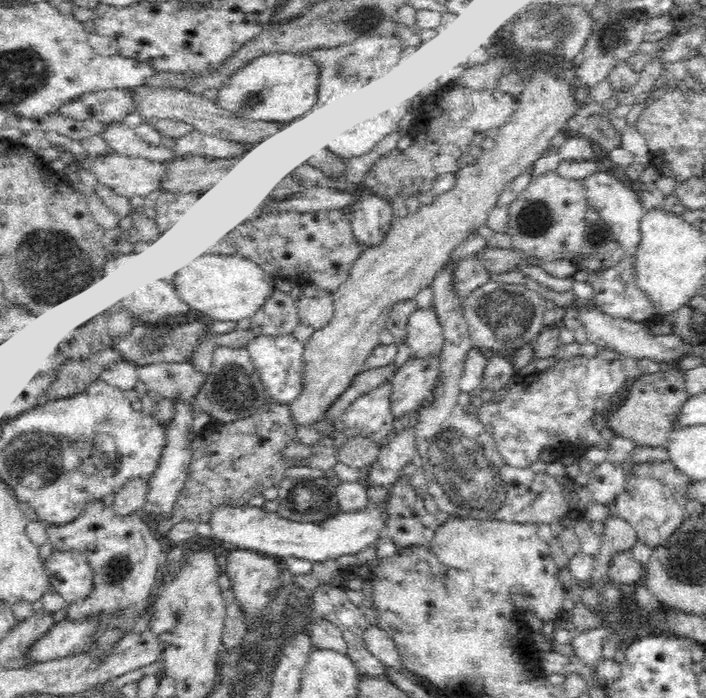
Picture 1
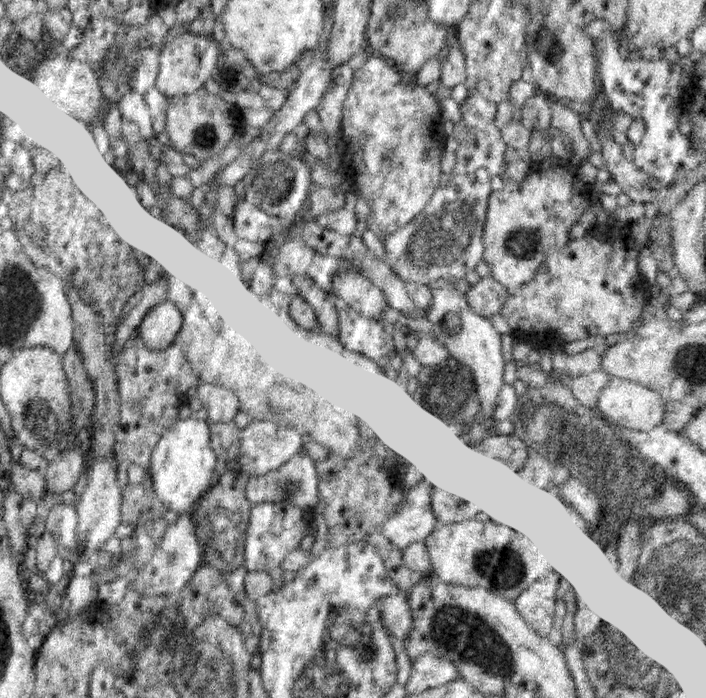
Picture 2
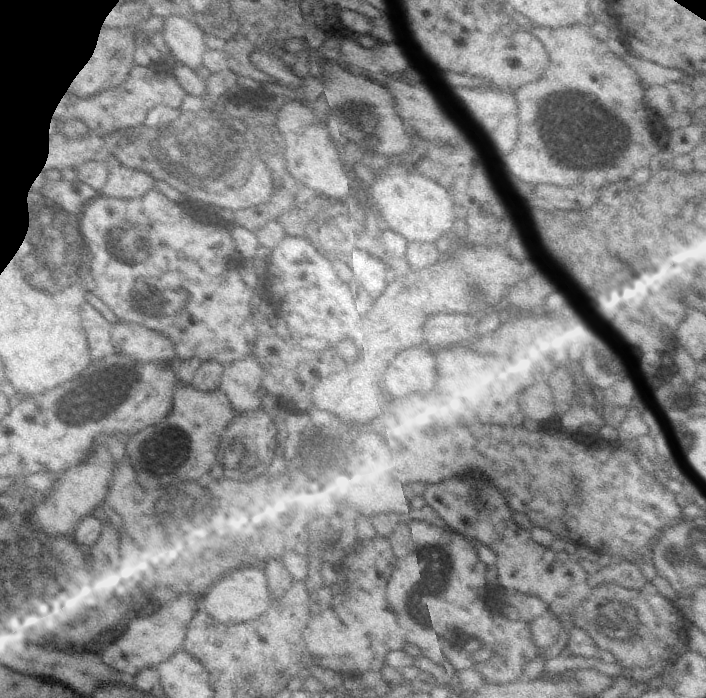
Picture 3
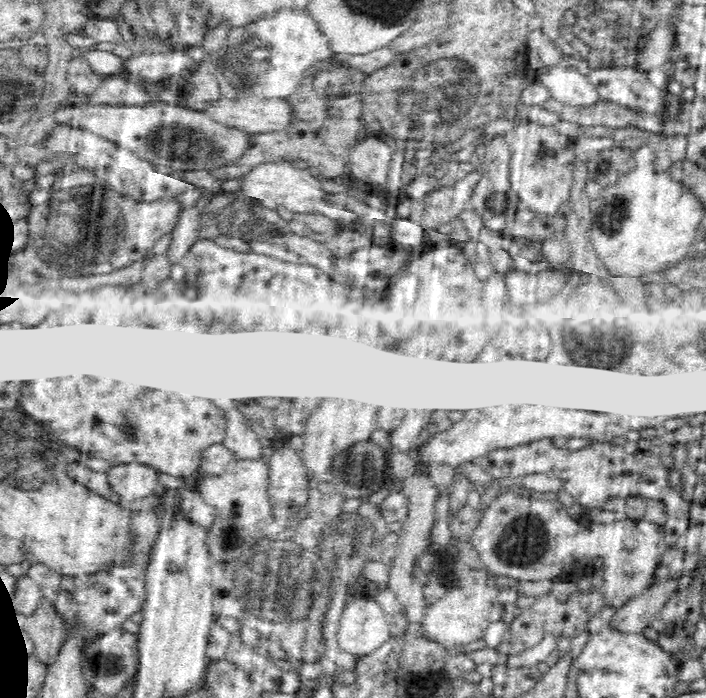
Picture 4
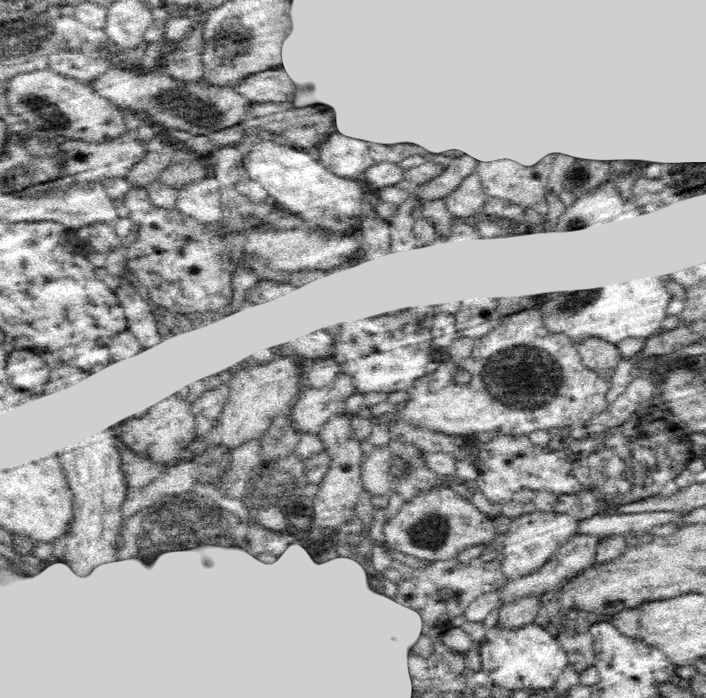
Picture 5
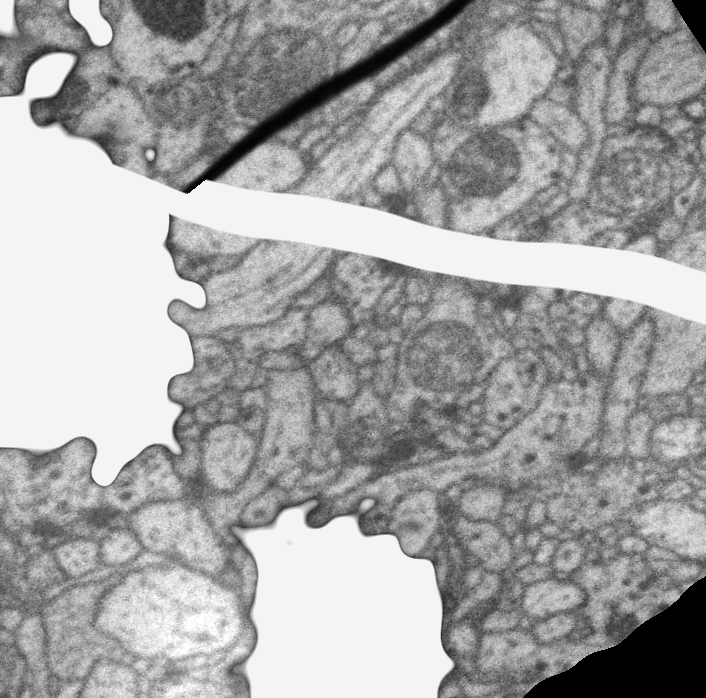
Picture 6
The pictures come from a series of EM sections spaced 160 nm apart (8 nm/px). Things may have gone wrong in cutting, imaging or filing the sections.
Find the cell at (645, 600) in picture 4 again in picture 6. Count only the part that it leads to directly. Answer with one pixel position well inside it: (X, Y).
(639, 447)

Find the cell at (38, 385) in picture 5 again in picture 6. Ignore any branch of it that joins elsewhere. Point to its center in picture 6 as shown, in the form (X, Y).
(120, 546)

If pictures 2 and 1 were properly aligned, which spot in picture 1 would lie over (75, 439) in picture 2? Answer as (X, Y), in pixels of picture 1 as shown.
(223, 141)

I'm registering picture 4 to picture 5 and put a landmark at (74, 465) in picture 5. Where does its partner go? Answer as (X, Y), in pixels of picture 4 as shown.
(159, 518)

